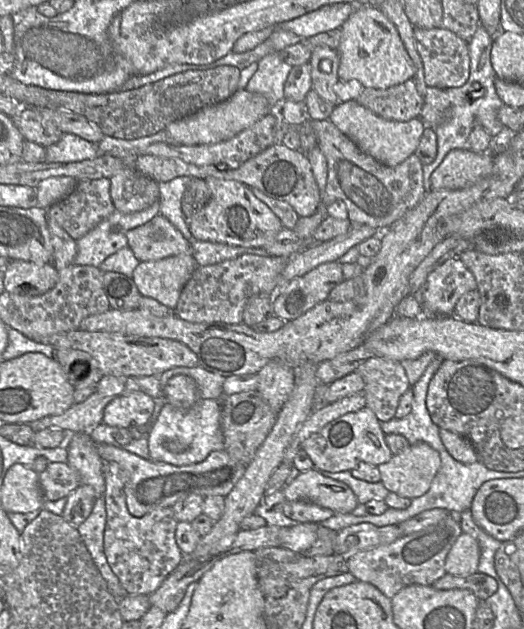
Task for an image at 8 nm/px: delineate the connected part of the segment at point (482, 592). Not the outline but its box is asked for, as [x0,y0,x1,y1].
[432,572,498,601]

